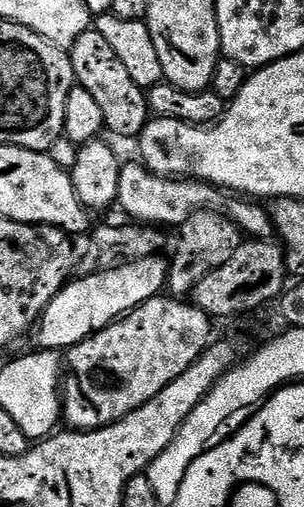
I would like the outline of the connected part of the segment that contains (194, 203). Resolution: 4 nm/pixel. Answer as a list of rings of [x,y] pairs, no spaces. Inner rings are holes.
[[[128,160],[124,164],[121,180],[117,186],[118,208],[123,208],[131,216],[128,218],[132,222],[150,223],[156,227],[168,227],[167,225],[178,227],[199,209],[212,209],[213,212],[222,213],[223,216],[228,217],[238,227],[240,234],[248,238],[267,239],[272,236],[271,214],[264,206],[263,209],[259,206],[262,204],[258,200],[236,199],[224,190],[198,179],[163,177],[138,160],[135,161]]]

